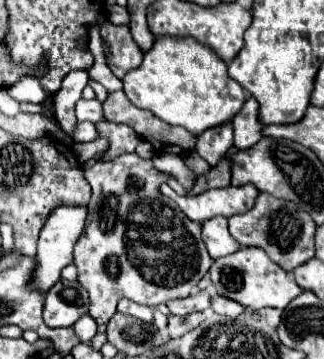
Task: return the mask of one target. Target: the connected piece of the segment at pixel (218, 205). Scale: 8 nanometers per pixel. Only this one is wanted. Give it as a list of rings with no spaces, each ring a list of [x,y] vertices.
[[[164,183],[160,185],[160,191],[162,195],[174,199],[188,219],[198,223],[216,215],[232,217],[236,213],[244,213],[252,207],[258,195],[258,189],[254,185],[242,185],[242,187],[228,185],[220,189],[208,189],[200,195],[178,195],[168,183]]]

